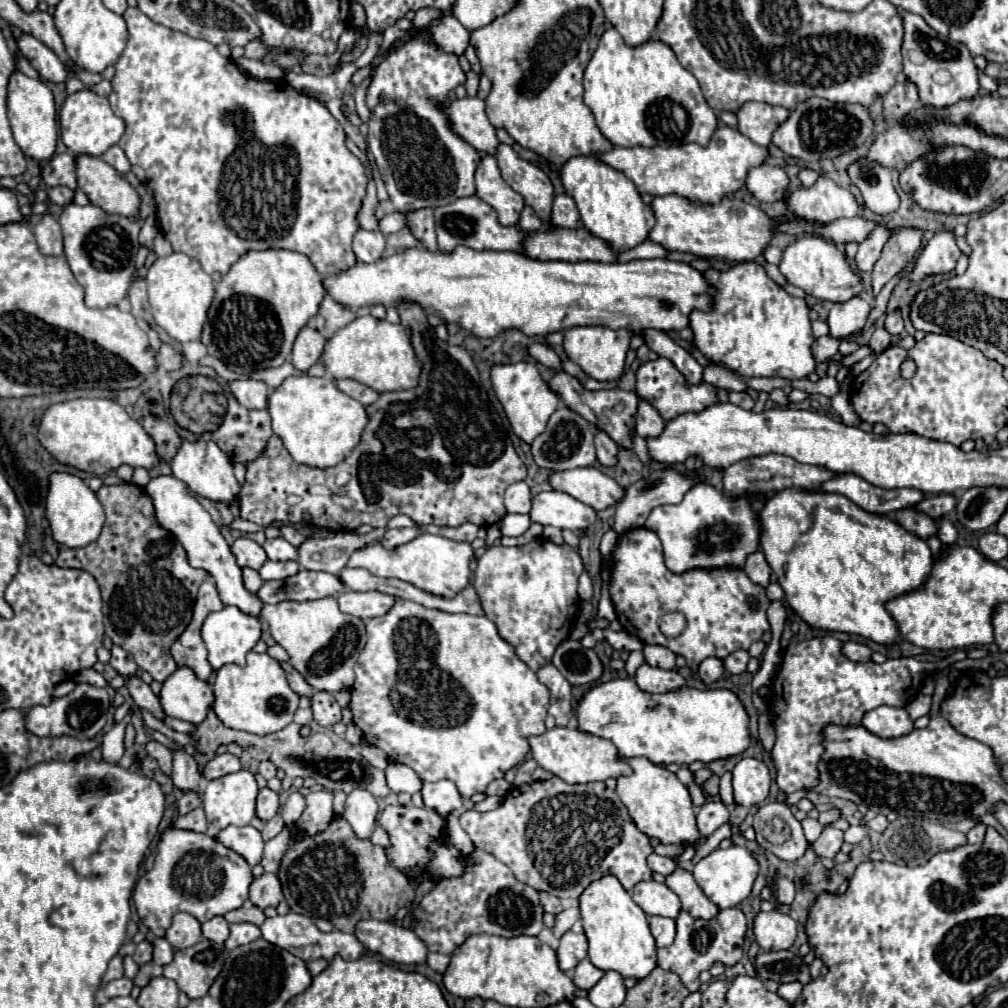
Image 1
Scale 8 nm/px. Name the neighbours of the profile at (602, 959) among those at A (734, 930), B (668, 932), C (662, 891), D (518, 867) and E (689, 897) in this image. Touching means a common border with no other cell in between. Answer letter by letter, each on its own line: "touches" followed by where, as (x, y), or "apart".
A: touches (656, 957)
B: touches (651, 932)
C: touches (637, 903)
D: touches (601, 877)
E: apart

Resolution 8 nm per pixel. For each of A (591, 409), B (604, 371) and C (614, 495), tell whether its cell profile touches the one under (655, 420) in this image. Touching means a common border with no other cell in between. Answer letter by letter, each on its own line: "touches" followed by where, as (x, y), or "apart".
A: touches (635, 414)
B: apart
C: apart

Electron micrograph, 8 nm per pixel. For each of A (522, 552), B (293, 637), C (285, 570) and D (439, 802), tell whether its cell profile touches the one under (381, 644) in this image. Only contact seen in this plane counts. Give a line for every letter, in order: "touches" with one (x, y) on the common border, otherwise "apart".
A: touches (509, 644)
B: touches (359, 654)
C: apart
D: touches (451, 781)

